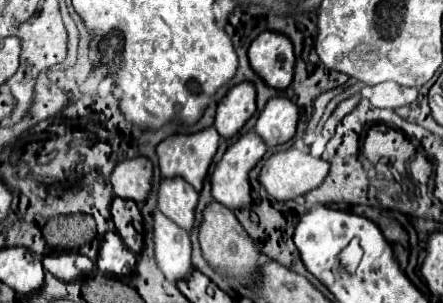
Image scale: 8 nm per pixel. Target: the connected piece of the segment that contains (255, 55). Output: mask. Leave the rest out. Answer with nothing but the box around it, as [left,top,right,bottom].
[249,32,293,90]

